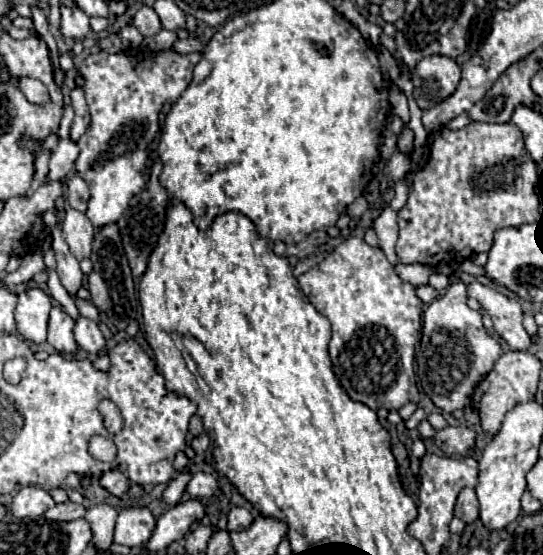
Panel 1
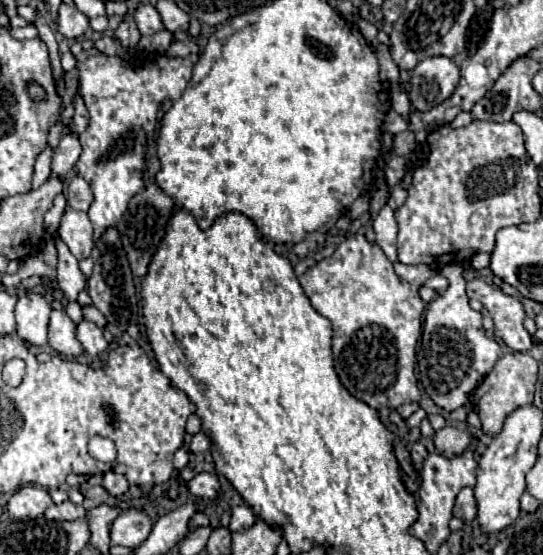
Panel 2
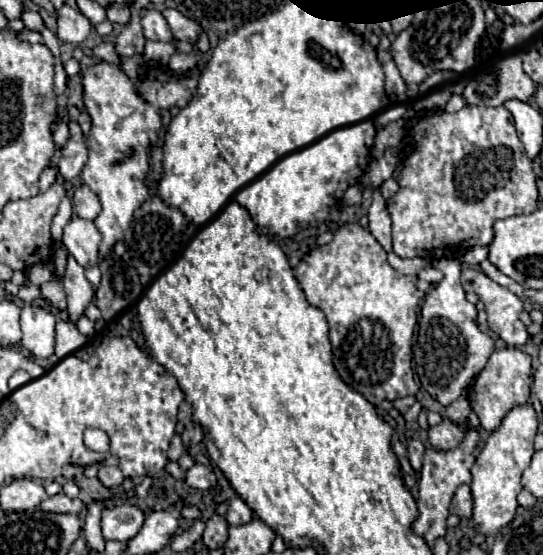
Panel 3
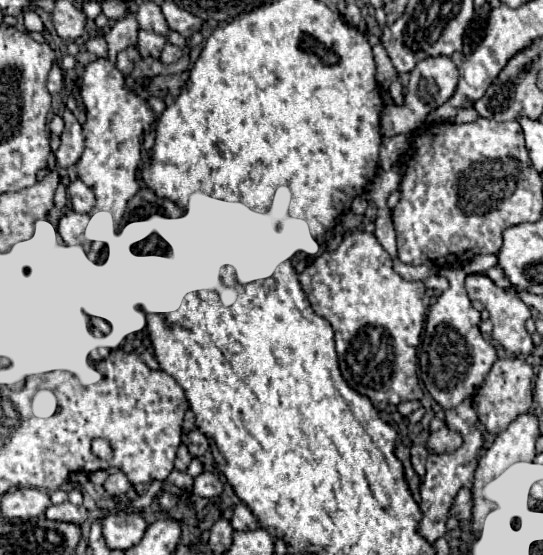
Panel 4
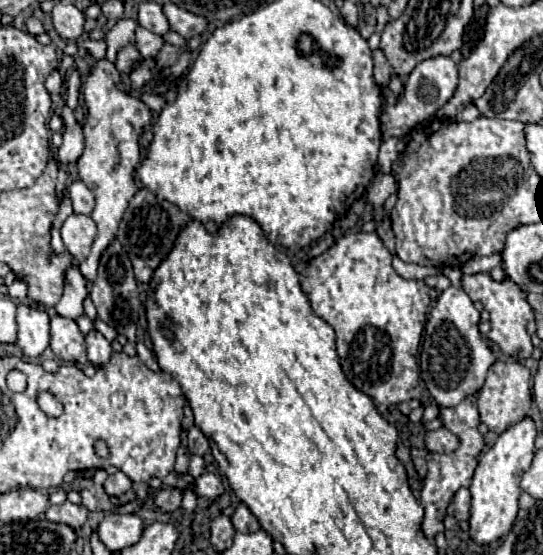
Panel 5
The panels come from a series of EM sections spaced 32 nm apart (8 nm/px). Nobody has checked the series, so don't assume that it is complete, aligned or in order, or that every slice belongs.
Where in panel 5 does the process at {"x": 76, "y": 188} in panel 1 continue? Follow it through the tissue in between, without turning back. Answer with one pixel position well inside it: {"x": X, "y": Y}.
{"x": 83, "y": 199}

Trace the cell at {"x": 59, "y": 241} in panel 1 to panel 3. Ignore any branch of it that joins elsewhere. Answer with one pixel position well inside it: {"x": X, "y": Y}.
{"x": 81, "y": 294}

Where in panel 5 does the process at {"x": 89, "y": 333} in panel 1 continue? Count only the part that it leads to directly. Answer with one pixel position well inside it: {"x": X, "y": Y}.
{"x": 99, "y": 350}

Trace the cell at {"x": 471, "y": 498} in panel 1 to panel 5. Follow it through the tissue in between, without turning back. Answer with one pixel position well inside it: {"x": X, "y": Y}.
{"x": 461, "y": 508}

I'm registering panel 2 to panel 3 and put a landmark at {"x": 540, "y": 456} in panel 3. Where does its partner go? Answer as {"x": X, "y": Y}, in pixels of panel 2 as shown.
{"x": 542, "y": 459}

